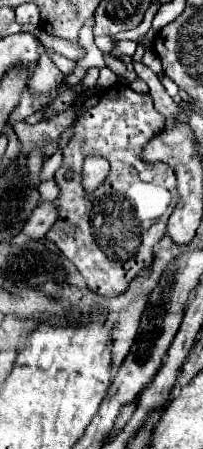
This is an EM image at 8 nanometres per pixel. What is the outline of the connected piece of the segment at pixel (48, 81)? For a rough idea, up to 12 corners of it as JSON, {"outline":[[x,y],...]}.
{"outline":[[47,53],[29,85],[33,93],[49,93],[61,81],[63,73]]}

